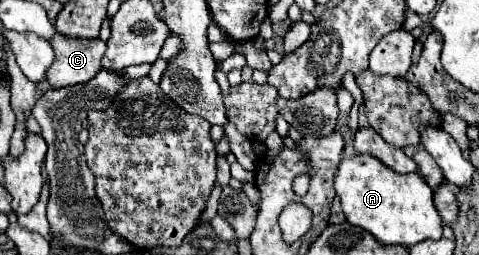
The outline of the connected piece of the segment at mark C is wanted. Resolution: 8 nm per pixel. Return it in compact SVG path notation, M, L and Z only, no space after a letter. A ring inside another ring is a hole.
M57 33L51 47L55 61L47 71L47 81L53 89L59 89L93 79L101 71L101 57L107 43L101 39L71 39Z

